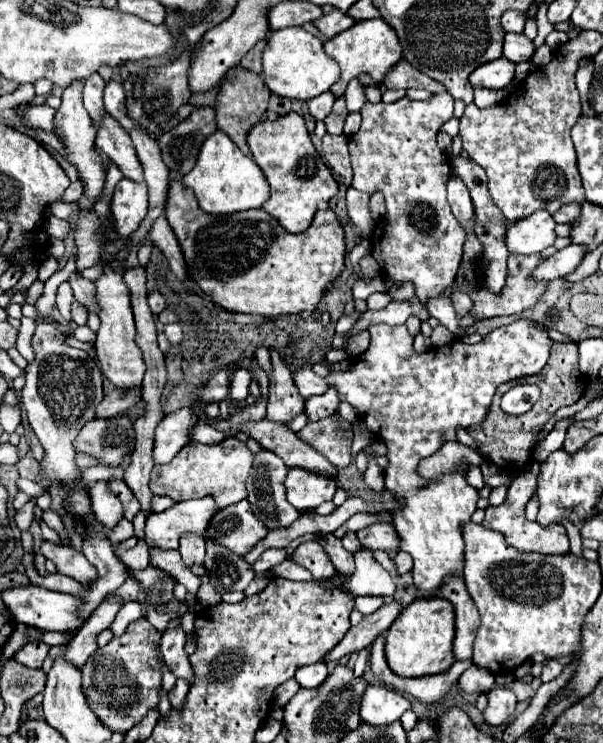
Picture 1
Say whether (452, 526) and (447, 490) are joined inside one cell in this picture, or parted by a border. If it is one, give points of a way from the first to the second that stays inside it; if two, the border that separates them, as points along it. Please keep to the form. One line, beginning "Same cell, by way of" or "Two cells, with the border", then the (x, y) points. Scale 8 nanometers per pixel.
Same cell, by way of (451, 508)

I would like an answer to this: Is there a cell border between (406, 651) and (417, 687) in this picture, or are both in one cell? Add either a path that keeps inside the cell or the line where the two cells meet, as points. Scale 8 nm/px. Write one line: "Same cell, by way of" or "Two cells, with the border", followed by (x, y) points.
Two cells, with the border (385, 634), (385, 656), (390, 669), (396, 675), (407, 678), (435, 675), (448, 671), (455, 661)

